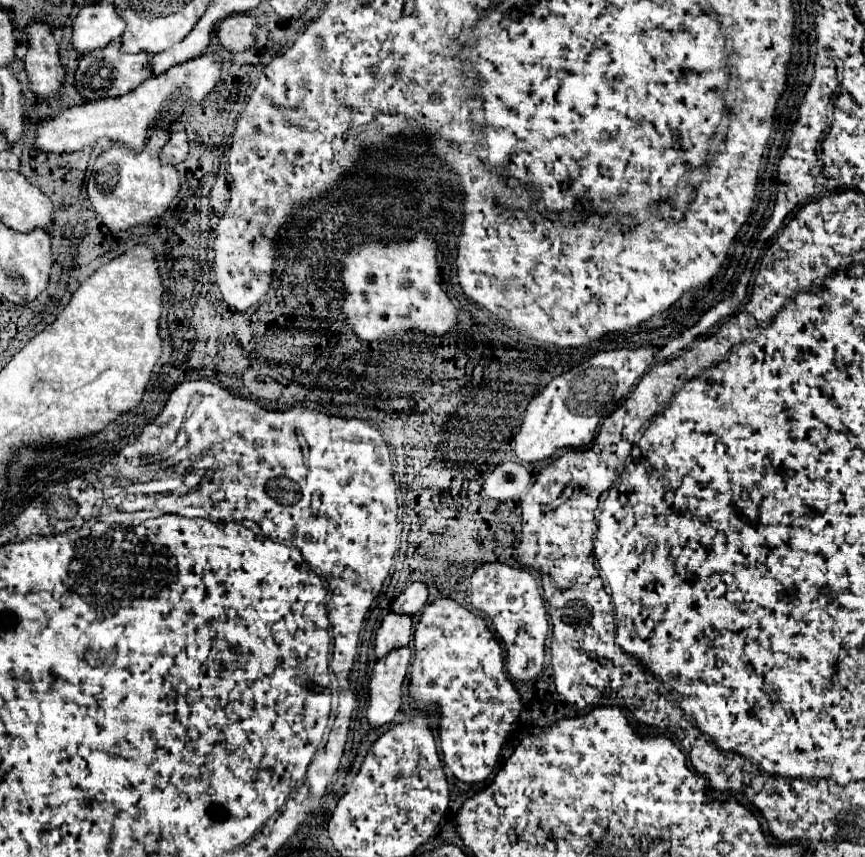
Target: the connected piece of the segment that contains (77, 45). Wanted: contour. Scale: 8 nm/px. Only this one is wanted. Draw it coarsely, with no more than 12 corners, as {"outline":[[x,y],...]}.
{"outline":[[86,5],[72,27],[80,55],[104,49],[124,31],[114,5]]}

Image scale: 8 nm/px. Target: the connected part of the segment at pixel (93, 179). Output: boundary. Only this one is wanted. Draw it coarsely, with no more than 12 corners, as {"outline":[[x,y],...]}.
{"outline":[[156,125],[142,151],[112,145],[86,191],[108,229],[150,223],[180,191],[158,151]]}

